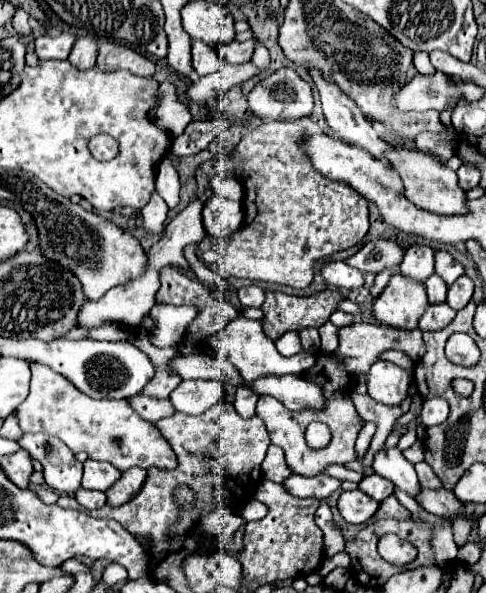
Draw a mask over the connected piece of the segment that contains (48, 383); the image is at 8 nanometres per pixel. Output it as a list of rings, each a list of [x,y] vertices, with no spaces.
[[[30,364],[32,368],[32,392],[18,406],[16,414],[22,432],[42,432],[60,438],[74,454],[86,452],[88,458],[110,462],[118,470],[132,466],[148,470],[150,466],[174,468],[176,454],[172,446],[162,438],[152,422],[142,420],[128,404],[128,400],[94,400],[80,390],[74,390],[66,378],[54,374],[48,366]]]

